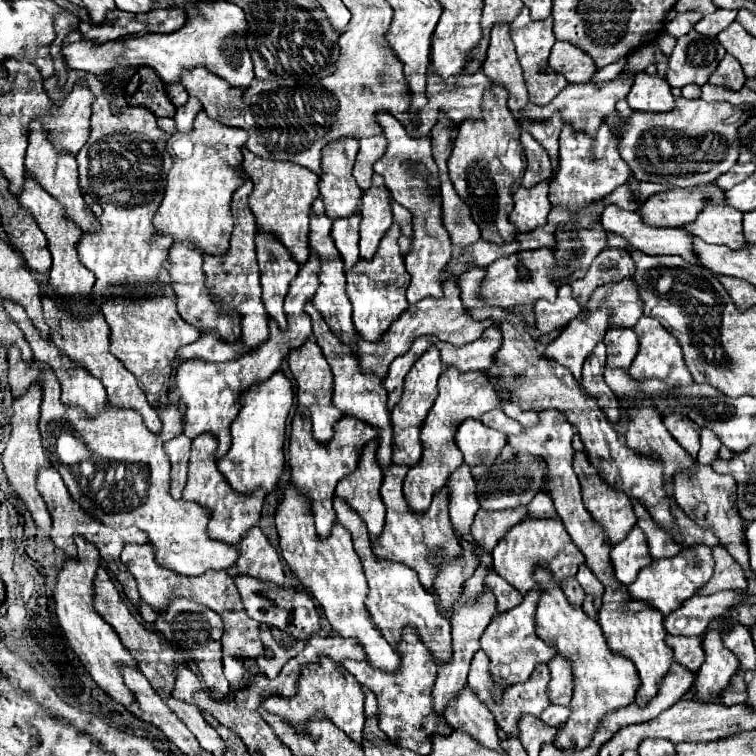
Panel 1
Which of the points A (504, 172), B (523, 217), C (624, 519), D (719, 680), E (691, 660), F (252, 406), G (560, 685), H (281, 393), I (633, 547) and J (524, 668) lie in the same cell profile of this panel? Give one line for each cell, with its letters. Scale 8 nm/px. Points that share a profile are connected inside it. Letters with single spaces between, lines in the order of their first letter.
A
B
C
D
E
F H
G
I
J

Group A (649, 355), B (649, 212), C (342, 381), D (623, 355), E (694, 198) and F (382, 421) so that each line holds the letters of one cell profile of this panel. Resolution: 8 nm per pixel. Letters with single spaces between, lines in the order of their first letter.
A
B E
C F
D

